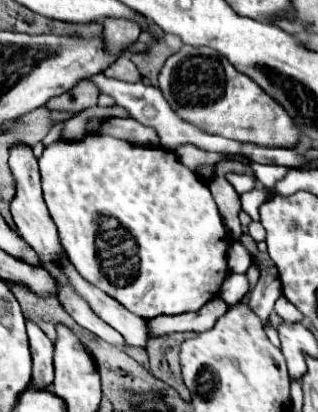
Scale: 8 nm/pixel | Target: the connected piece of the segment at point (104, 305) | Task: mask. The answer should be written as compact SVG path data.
M66 263L64 271L66 271L66 279L74 283L74 289L82 295L82 299L86 299L86 303L90 303L94 313L106 323L110 323L118 333L122 333L128 345L134 345L134 347L146 345L146 339L150 337L150 333L142 317L126 311L122 303L118 303L116 299L110 299L110 295L106 295L104 291L98 291L92 283L86 283L86 279L82 279L78 271L74 271L72 263Z

